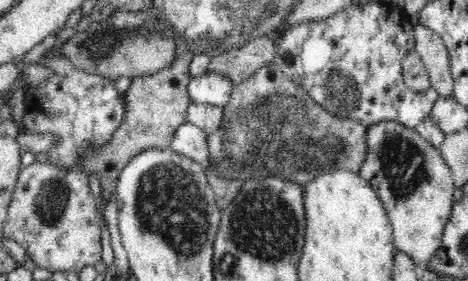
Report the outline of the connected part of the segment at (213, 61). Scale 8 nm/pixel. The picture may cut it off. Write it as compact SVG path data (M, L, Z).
M276 35L256 37L239 49L224 50L210 55L209 72L223 73L234 85L248 80L253 72L270 64L276 54Z

